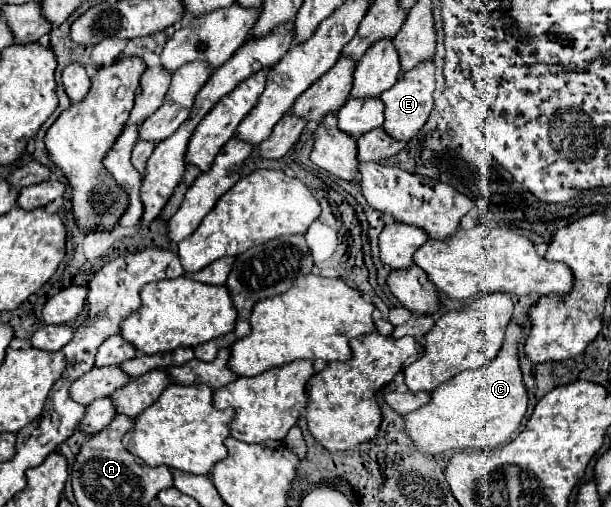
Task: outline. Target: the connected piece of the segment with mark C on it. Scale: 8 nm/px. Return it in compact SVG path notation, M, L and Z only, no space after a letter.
M510 324L504 348L492 364L456 374L432 392L430 404L404 416L406 432L420 452L436 454L462 448L498 448L510 438L510 434L520 426L528 406L518 362L518 344L522 334L522 326Z

